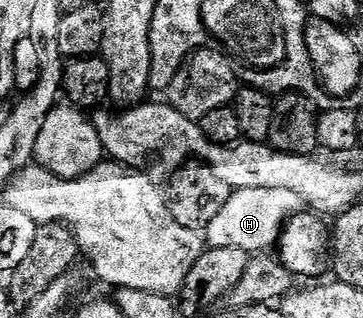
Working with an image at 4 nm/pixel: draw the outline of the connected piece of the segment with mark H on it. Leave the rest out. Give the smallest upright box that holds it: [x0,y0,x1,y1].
[204,189,303,255]

